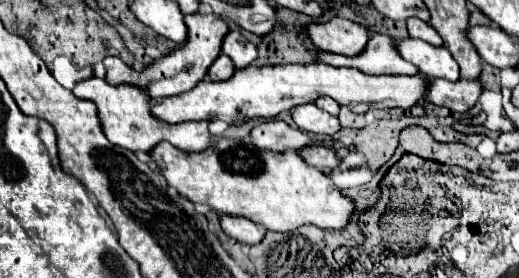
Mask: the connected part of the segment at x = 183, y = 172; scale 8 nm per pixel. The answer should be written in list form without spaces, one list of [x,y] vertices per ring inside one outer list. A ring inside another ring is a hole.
[[[225,138],[225,152],[219,150],[217,144],[211,144],[203,152],[189,154],[175,150],[169,142],[159,142],[149,158],[159,166],[167,184],[179,190],[183,198],[207,204],[217,214],[245,216],[267,230],[289,232],[303,224],[341,230],[353,212],[351,200],[341,196],[323,172],[307,166],[295,150],[275,154],[271,150],[255,150],[251,144]]]

